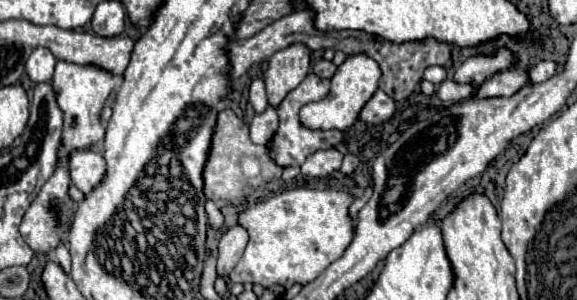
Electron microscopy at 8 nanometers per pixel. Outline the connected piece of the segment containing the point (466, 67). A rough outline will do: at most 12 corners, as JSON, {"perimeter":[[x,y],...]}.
{"perimeter":[[469,57],[453,75],[455,83],[477,87],[505,71],[513,57]]}

